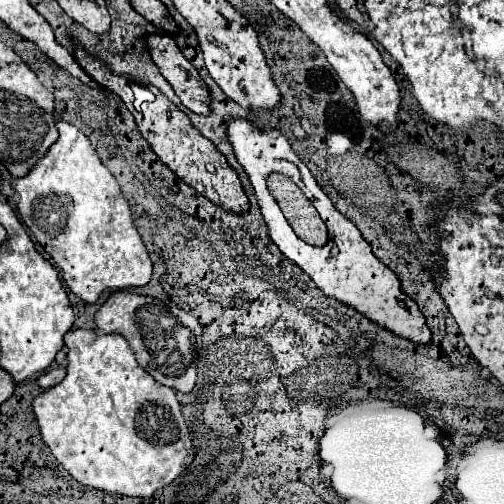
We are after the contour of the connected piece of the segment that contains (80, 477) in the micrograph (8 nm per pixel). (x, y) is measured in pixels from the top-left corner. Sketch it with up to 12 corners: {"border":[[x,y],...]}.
{"border":[[70,330],[32,400],[80,484],[150,498],[192,462],[176,390]]}

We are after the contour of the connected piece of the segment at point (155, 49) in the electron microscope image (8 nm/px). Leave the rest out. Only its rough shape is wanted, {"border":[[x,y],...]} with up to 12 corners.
{"border":[[174,38],[146,44],[164,78],[194,114],[212,112],[208,86]]}

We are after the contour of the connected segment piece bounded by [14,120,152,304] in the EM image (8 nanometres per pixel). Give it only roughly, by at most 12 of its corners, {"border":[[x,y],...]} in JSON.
{"border":[[76,126],[18,214],[84,302],[148,284],[128,200]]}

